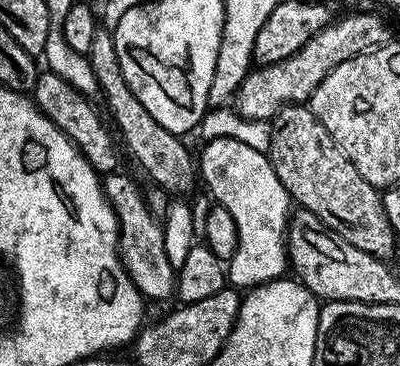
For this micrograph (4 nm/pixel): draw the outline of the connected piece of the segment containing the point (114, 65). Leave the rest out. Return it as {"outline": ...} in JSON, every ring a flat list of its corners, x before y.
{"outline":[[104,29,97,30,94,45,87,58,92,63,94,76,100,86,99,94,104,97,103,106,108,106,107,114,118,130,119,140,123,148,136,158,136,163,153,179,157,188,167,192,172,197,184,197,195,183,198,183,198,163,188,152,185,140,177,135,171,126,165,125,159,118,155,119,153,112,142,101,138,101,135,90,128,84,122,73,120,54,112,40,113,32]]}

